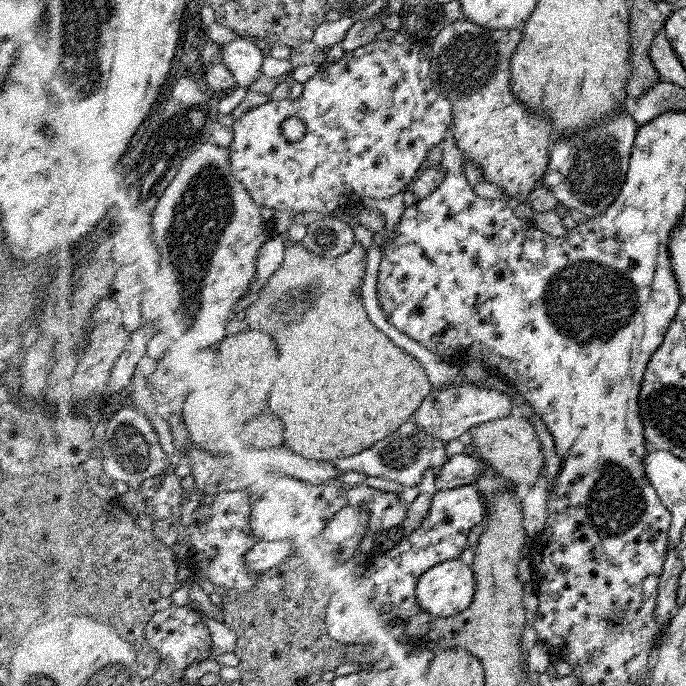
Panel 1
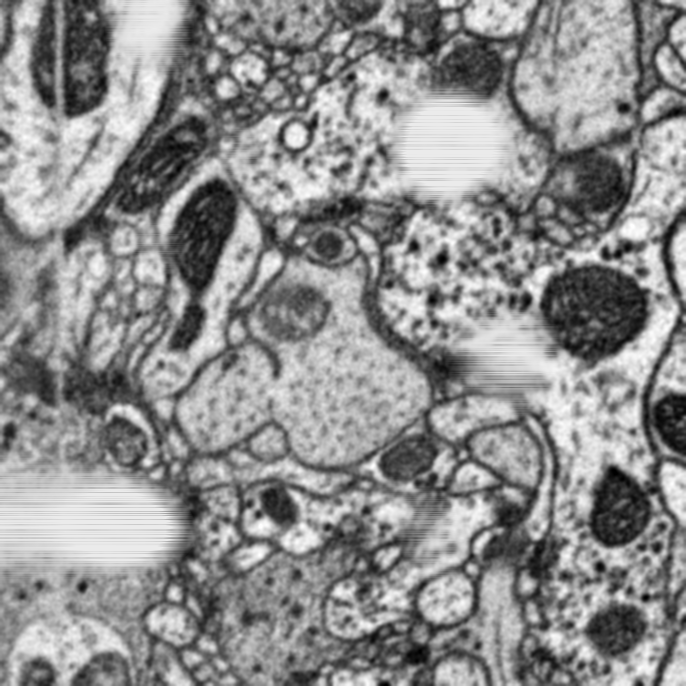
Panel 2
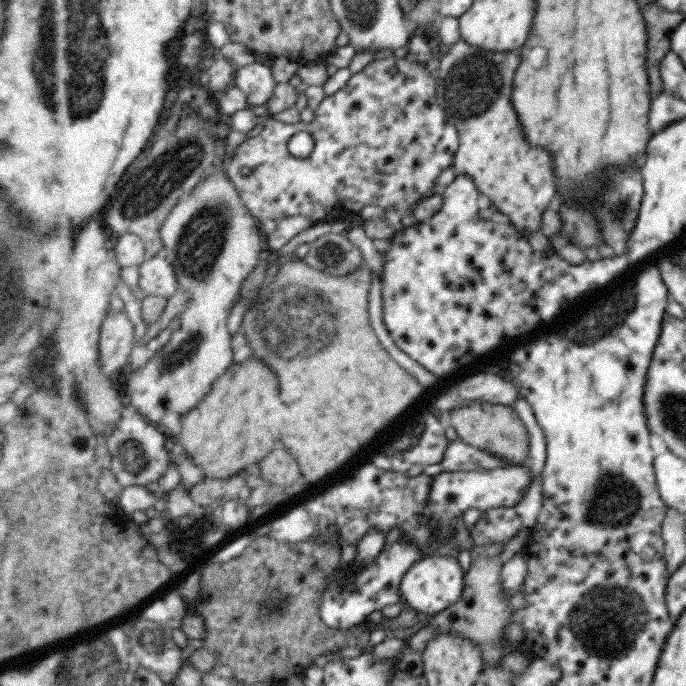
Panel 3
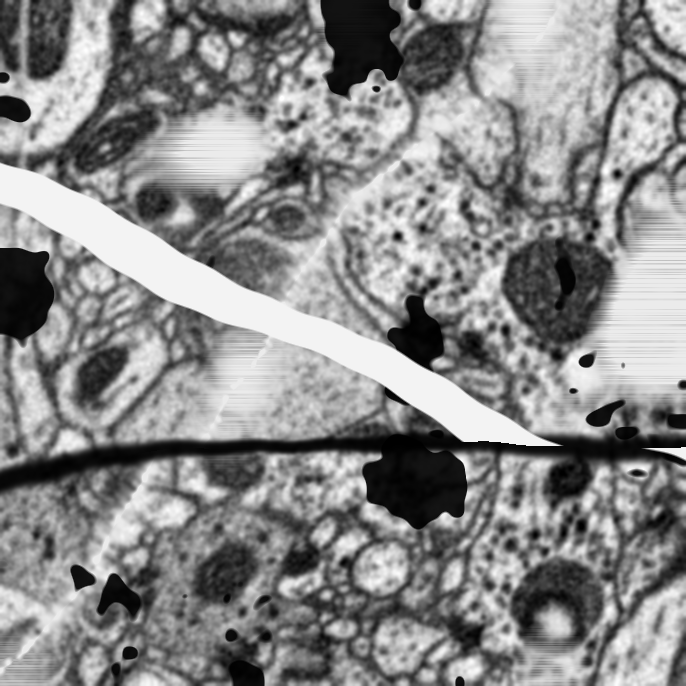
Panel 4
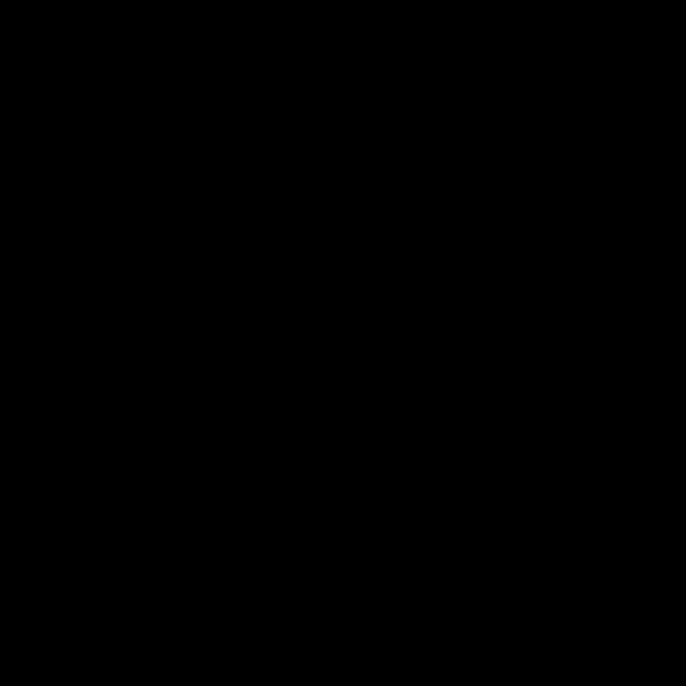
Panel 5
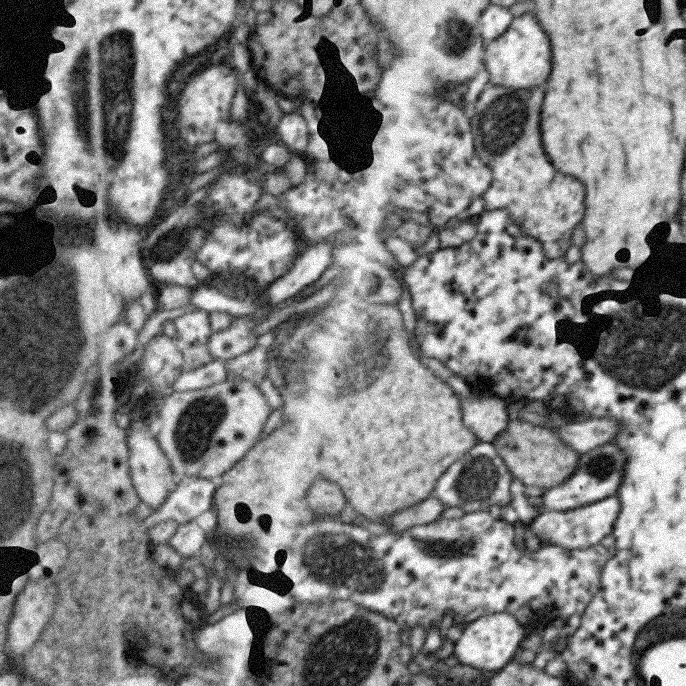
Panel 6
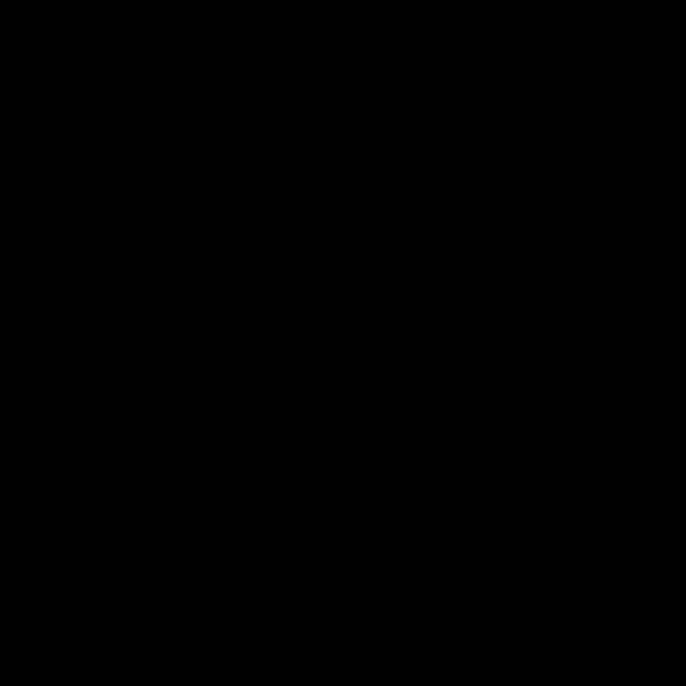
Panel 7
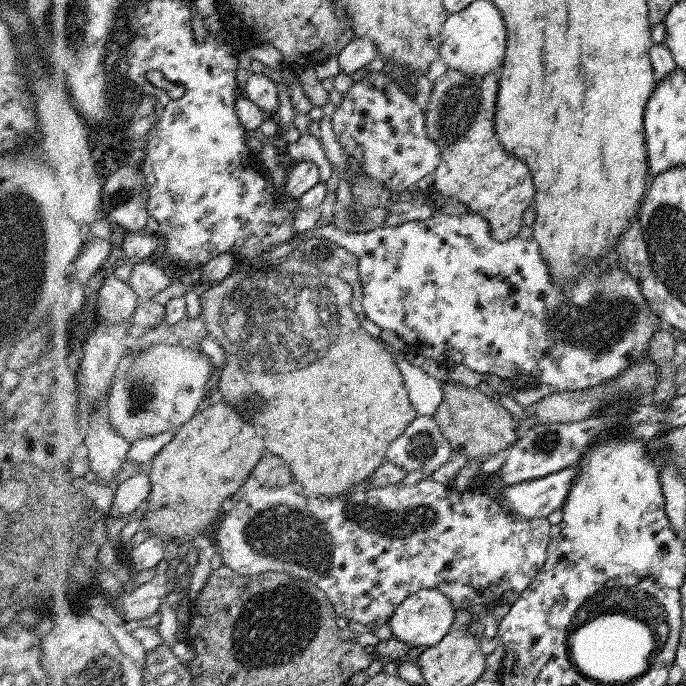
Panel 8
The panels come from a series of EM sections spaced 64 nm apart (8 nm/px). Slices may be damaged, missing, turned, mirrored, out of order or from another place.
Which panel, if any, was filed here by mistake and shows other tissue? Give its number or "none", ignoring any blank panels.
none

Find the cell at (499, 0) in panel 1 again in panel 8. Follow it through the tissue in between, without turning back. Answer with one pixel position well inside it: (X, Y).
(474, 40)

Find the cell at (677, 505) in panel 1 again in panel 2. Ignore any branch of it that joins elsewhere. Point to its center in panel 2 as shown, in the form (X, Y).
(685, 495)

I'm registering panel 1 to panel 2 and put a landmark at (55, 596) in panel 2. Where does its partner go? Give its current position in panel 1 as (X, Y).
(59, 603)

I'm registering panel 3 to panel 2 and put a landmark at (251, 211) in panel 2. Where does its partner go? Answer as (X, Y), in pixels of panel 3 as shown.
(255, 217)

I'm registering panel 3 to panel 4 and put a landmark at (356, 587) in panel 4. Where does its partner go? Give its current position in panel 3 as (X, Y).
(402, 607)

